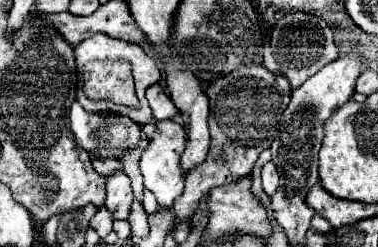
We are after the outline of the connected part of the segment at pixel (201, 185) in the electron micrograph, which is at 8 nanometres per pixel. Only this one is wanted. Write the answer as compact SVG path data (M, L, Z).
M265 66L239 68L237 72L209 84L207 96L211 102L211 148L207 160L185 176L185 190L173 204L173 210L179 220L191 218L197 210L199 200L211 188L235 182L237 178L245 178L247 174L251 174L259 154L267 150L275 138L277 124L291 100L291 92L293 88L289 80L271 74Z

